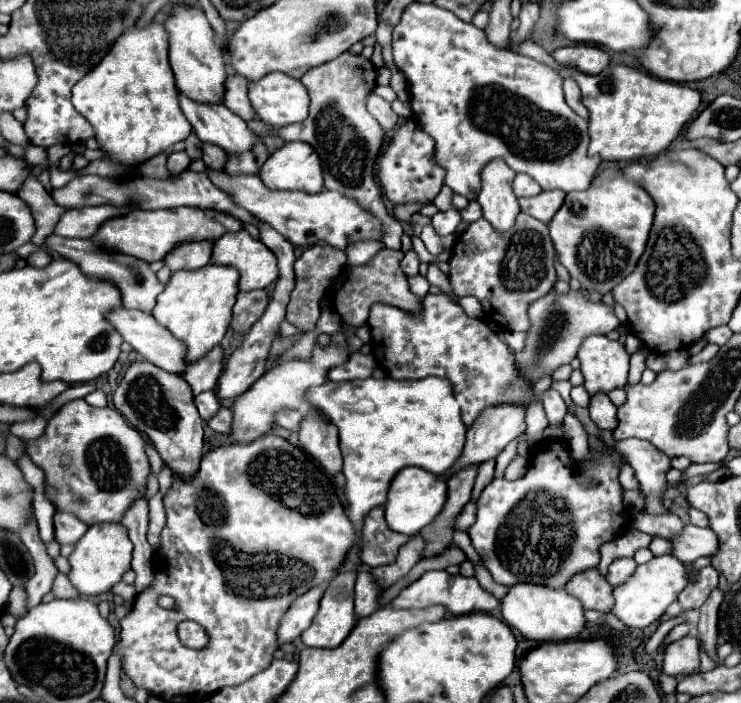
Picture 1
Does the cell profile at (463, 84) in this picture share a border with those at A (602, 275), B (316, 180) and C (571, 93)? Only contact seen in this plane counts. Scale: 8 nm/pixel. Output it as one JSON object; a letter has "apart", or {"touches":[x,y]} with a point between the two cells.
{"A":{"touches":[588,185]},"B":"apart","C":{"touches":[569,105]}}

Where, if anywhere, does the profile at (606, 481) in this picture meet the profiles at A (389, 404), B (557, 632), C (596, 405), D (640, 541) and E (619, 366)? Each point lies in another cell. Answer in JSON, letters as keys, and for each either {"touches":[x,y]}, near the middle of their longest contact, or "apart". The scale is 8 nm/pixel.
{"A":"apart","B":{"touches":[537,583]},"C":"apart","D":{"touches":[609,541]},"E":"apart"}

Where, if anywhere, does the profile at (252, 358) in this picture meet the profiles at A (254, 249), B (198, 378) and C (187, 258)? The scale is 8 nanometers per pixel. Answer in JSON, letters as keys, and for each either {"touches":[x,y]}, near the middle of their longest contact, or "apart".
{"A":{"touches":[273,255]},"B":{"touches":[221,370]},"C":"apart"}

